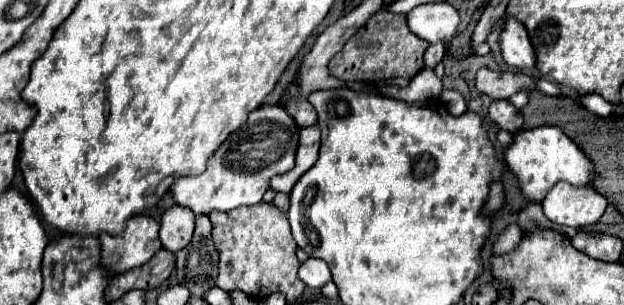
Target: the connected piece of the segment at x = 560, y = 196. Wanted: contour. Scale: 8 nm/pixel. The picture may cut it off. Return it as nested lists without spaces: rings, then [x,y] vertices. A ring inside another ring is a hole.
[[[560,181],[548,191],[540,205],[544,209],[544,215],[556,225],[570,225],[578,229],[598,223],[606,211],[608,201],[592,187],[578,189],[570,183]]]

